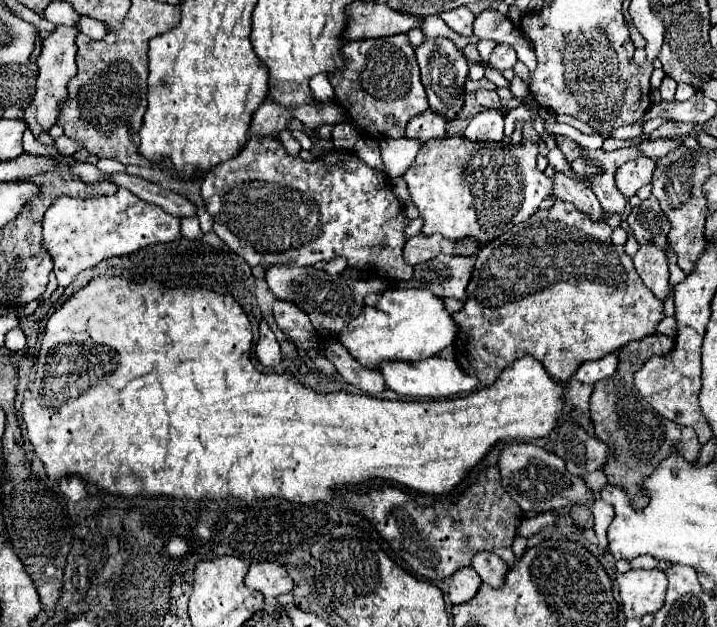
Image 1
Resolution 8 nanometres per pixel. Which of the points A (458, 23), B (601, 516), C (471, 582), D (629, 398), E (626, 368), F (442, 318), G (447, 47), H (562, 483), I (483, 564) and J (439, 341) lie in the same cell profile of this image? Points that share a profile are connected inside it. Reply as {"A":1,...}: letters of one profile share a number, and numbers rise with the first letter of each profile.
{"A":1,"B":2,"C":3,"D":4,"E":4,"F":5,"G":6,"H":7,"I":8,"J":5}

